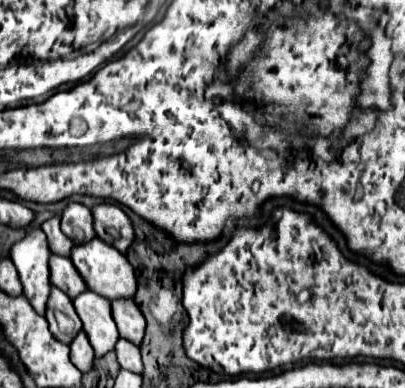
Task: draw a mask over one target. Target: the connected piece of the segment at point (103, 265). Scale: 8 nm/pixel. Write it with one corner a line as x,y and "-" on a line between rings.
94,238
88,244
74,246
70,258
72,258
72,264
76,266
76,270
80,272
82,280
86,282
86,286
92,292
98,292
102,298
106,298
110,302
122,300
122,298
134,298
134,292
138,288
138,284
134,280
134,268
130,268
130,262
126,260
126,256
120,254
118,250
114,250
110,244
102,242
100,238

